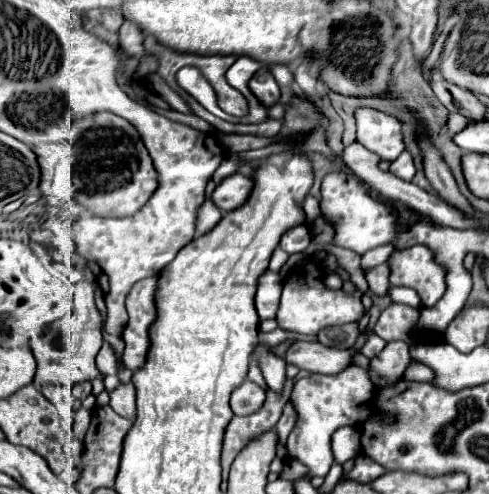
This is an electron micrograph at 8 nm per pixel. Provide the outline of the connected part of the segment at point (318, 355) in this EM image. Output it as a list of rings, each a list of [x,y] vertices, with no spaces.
[[[296,342],[286,352],[286,362],[296,364],[302,370],[318,374],[338,374],[354,364],[358,348],[328,348],[320,342]]]

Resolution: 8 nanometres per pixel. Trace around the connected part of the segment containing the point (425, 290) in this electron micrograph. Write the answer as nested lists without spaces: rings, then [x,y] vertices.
[[[416,244],[390,256],[390,284],[408,286],[418,292],[426,306],[434,306],[446,290],[445,270],[434,260],[434,252]]]

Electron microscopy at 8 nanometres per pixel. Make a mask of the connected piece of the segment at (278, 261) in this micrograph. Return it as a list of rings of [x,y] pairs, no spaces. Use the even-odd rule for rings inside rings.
[[[276,248],[276,250],[274,250],[274,254],[272,254],[272,258],[270,258],[270,266],[268,266],[268,268],[270,268],[272,272],[278,272],[278,270],[284,266],[284,262],[286,262],[286,260],[288,260],[288,254],[286,254],[284,250]]]

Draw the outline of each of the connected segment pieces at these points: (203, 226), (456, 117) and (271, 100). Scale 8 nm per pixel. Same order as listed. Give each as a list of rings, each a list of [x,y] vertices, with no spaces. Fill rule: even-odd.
[[[206,200],[198,210],[198,236],[210,232],[220,222],[220,218],[222,210],[212,200]]]
[[[450,113],[448,116],[447,124],[450,134],[454,135],[467,126],[468,120],[461,114]]]
[[[262,66],[254,78],[250,80],[250,90],[258,96],[258,100],[264,104],[264,106],[272,106],[280,100],[280,88],[270,72],[270,66]]]

